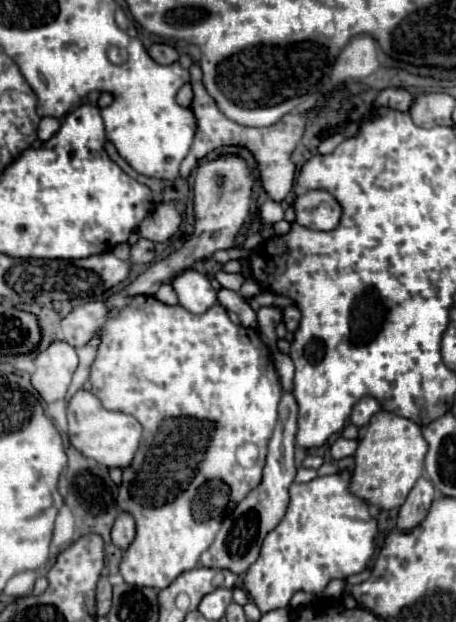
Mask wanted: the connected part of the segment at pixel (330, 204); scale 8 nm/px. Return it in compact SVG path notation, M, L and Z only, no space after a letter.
M312 190L296 198L296 222L310 230L334 230L340 216L338 200L326 190Z

